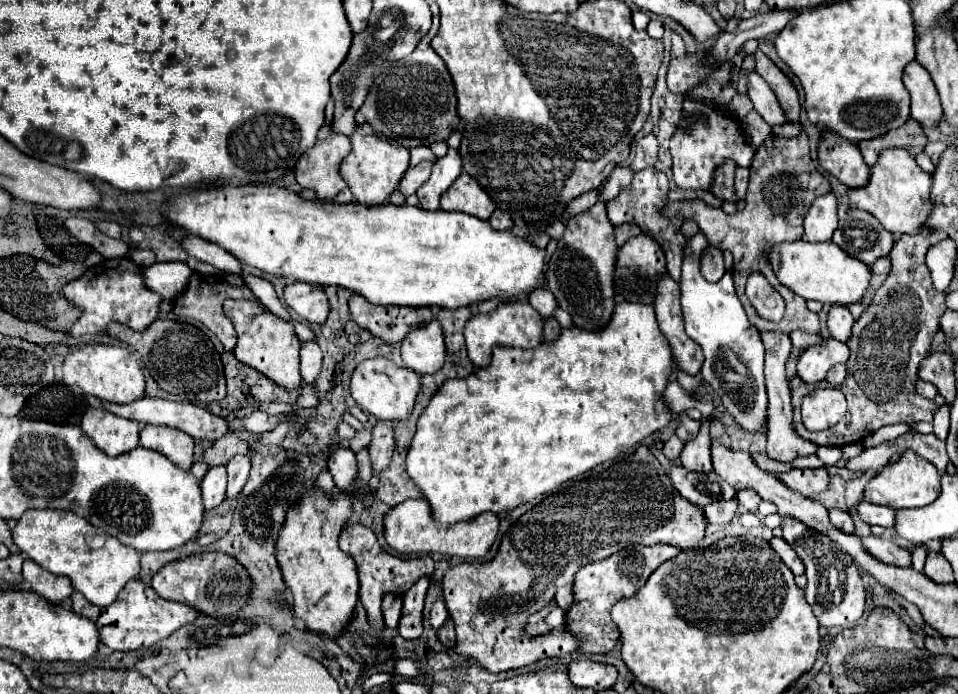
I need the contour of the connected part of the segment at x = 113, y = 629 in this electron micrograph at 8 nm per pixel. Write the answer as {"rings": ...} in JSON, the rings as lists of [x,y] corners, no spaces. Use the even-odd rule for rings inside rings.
{"rings":[[[132,580],[124,590],[118,594],[116,602],[110,606],[94,606],[90,604],[80,592],[72,594],[72,610],[88,620],[92,620],[98,628],[102,644],[106,644],[112,650],[140,650],[140,648],[150,648],[164,638],[168,638],[174,630],[178,630],[184,624],[190,624],[198,618],[200,612],[192,610],[192,606],[184,606],[180,602],[168,602],[160,598],[148,584],[142,580]]]}

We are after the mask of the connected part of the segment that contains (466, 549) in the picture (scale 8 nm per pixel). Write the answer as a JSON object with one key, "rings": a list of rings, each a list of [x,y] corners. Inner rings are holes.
{"rings":[[[424,498],[404,500],[400,506],[394,506],[384,516],[384,538],[400,554],[438,552],[444,556],[458,556],[458,558],[482,558],[494,544],[498,528],[500,528],[498,514],[480,514],[472,522],[460,522],[452,526],[434,522],[428,502]]]}

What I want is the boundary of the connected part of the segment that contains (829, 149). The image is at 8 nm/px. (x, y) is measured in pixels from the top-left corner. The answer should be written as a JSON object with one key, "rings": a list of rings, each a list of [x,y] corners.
{"rings":[[[830,130],[822,132],[818,146],[818,162],[846,188],[862,188],[868,184],[870,168],[866,166],[858,146]]]}

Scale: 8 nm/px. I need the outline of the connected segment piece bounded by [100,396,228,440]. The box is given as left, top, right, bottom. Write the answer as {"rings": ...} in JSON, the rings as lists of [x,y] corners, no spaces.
{"rings":[[[138,398],[136,402],[130,402],[128,406],[108,406],[108,402],[100,402],[104,410],[108,412],[114,412],[122,418],[130,418],[130,420],[136,420],[140,424],[160,424],[160,426],[170,426],[170,428],[178,428],[182,432],[186,432],[188,436],[194,436],[196,440],[216,440],[216,438],[222,438],[226,432],[228,432],[228,426],[226,426],[226,420],[212,414],[210,410],[206,408],[200,408],[200,406],[194,406],[194,404],[180,404],[180,402],[172,402],[172,400],[162,400],[162,398]]]}

